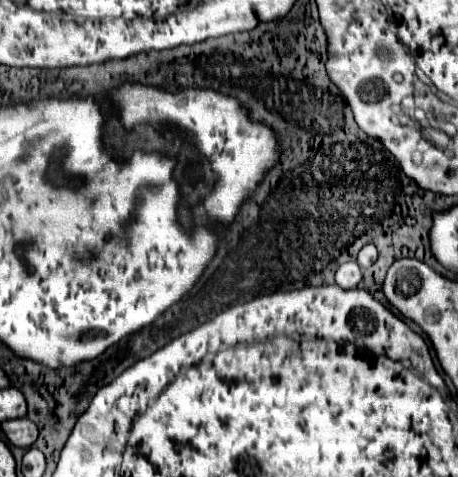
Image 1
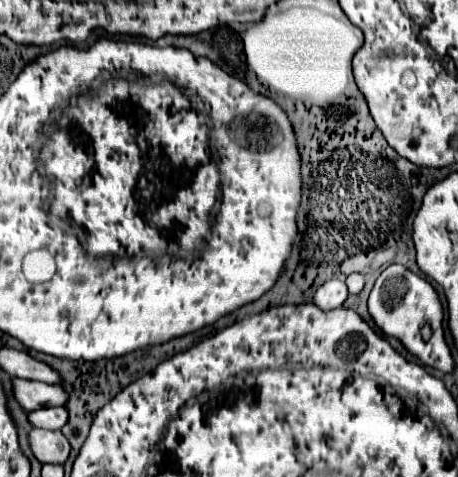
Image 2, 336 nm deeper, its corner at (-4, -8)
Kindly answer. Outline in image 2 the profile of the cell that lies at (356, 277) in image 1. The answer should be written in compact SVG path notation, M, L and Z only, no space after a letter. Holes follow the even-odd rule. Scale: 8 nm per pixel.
M328 280L314 292L314 304L322 310L334 310L348 298L348 288L340 280Z

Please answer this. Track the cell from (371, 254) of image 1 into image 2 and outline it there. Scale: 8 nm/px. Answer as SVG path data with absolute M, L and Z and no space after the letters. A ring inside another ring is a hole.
M350 274L346 278L346 286L348 286L350 294L358 294L364 288L364 276L362 274Z

